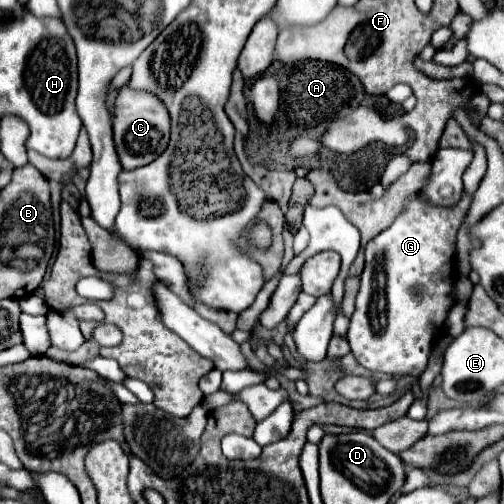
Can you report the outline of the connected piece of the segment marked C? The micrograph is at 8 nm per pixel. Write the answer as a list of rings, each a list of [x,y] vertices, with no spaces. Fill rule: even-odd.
[[[123,86],[115,102],[113,136],[115,136],[115,148],[119,154],[121,166],[125,170],[135,170],[145,164],[151,164],[157,156],[163,154],[163,150],[169,144],[169,136],[171,136],[169,110],[155,94]]]

